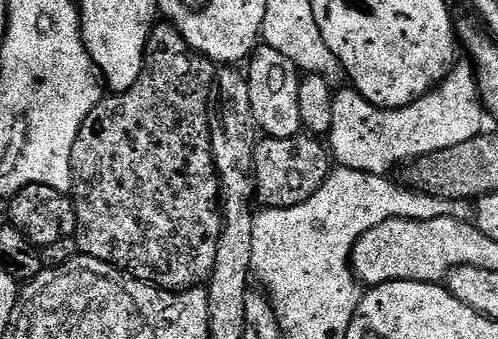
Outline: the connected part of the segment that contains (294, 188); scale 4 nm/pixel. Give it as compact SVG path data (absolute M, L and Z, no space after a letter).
M307 131L288 133L284 137L261 136L256 143L254 158L254 180L261 190L264 189L280 203L295 203L308 200L309 195L318 188L330 171L324 162L325 142L311 137Z

